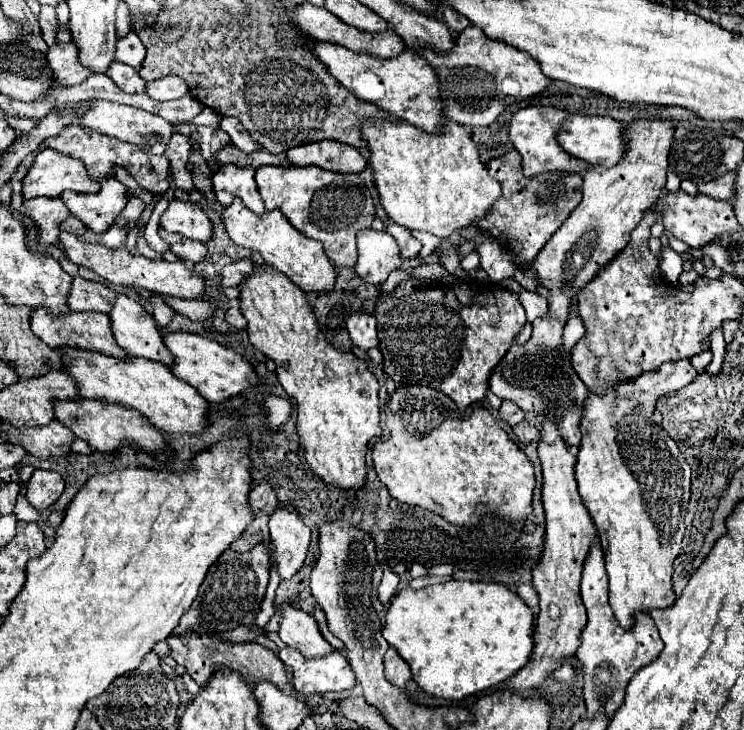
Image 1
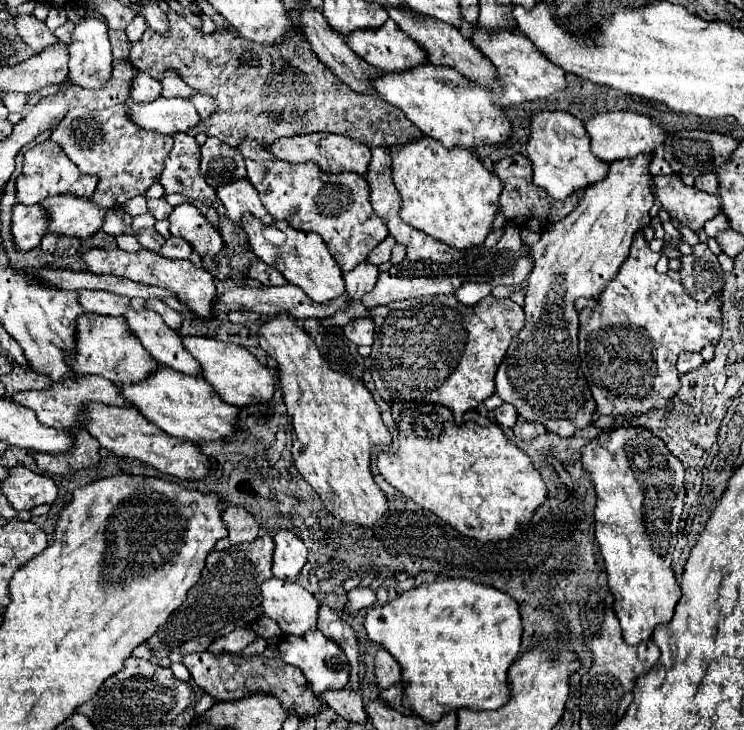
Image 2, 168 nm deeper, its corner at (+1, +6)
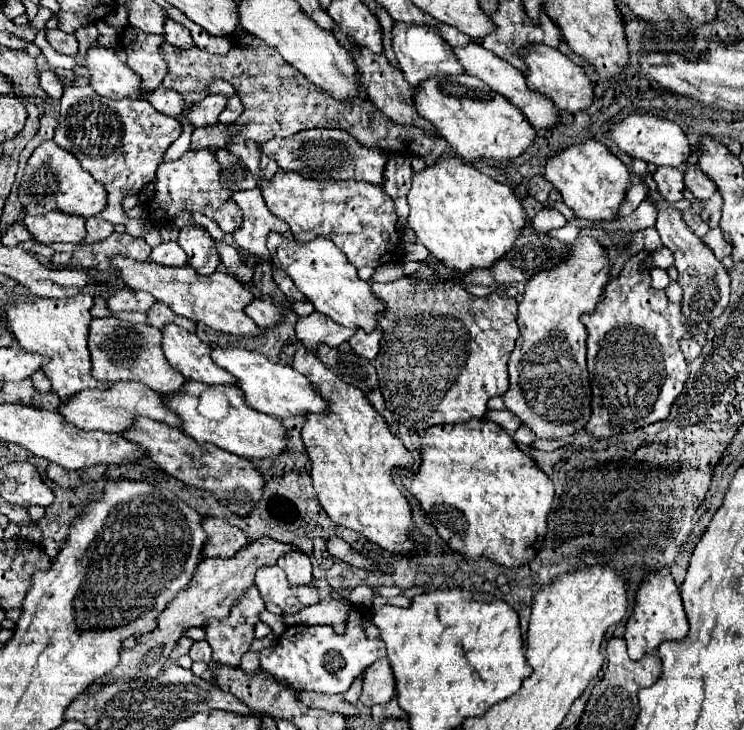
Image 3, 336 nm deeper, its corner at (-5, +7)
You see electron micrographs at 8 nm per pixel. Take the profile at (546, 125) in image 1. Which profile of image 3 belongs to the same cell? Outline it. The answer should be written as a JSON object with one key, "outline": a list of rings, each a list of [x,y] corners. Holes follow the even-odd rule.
{"outline":[[[597,140],[575,144],[553,156],[547,162],[545,178],[561,192],[563,202],[575,212],[577,218],[599,222],[619,218],[619,206],[625,202],[629,186],[627,166],[615,154],[611,154],[605,144]]]}

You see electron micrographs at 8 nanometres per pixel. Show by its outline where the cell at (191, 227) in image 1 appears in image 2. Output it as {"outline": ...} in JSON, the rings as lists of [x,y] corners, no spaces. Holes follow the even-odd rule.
{"outline":[[[191,203],[177,205],[169,215],[169,223],[171,223],[171,229],[169,229],[171,235],[183,237],[185,241],[189,241],[193,251],[199,257],[205,257],[205,255],[215,257],[223,247],[223,239],[219,231]]]}

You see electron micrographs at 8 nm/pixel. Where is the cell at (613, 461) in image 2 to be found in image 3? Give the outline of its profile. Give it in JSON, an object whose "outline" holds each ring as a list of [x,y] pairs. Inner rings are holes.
{"outline":[[[659,572],[647,574],[635,596],[635,610],[627,620],[627,630],[623,636],[631,660],[641,660],[645,654],[659,648],[659,644],[665,640],[683,640],[687,632],[689,632],[689,624],[681,602],[681,592],[675,586],[673,578],[661,576]]]}

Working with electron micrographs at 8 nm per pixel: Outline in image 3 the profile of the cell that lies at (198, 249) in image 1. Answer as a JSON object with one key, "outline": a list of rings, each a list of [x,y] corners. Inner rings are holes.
{"outline":[[[163,242],[155,246],[153,252],[149,254],[149,260],[161,266],[177,266],[177,268],[187,264],[187,256],[177,242]]]}

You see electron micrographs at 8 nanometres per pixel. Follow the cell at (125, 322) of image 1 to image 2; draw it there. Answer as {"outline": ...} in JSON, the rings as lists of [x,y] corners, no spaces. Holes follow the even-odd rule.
{"outline":[[[129,307],[129,313],[125,313],[125,321],[131,333],[157,363],[163,363],[187,375],[201,375],[199,363],[191,353],[185,351],[181,337],[173,329],[169,329],[157,313],[149,309],[135,311],[133,307]]]}

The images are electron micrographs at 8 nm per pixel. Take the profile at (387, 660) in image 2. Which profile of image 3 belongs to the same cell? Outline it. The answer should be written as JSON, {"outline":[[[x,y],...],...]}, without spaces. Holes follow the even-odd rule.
{"outline":[[[385,658],[377,660],[363,674],[363,692],[359,696],[359,702],[371,708],[375,704],[387,704],[393,696],[395,696],[393,670]]]}

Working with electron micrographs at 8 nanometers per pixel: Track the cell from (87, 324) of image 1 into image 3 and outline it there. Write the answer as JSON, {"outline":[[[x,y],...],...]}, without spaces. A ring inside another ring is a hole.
{"outline":[[[95,318],[89,326],[89,352],[93,362],[93,378],[107,382],[133,380],[153,388],[159,394],[175,394],[183,388],[185,376],[175,372],[161,348],[161,332],[149,324],[135,324],[111,318]]]}

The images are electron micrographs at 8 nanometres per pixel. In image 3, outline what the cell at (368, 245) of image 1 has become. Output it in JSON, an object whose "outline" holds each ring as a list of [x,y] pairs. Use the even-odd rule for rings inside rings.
{"outline":[[[313,312],[303,316],[295,324],[295,340],[309,350],[315,350],[319,344],[325,346],[339,346],[341,342],[349,340],[355,334],[355,328],[339,328],[331,318],[323,316],[321,312]]]}

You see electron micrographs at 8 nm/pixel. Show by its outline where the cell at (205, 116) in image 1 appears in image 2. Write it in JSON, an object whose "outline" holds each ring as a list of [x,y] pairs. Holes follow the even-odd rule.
{"outline":[[[157,99],[151,103],[131,103],[127,117],[145,131],[173,135],[189,131],[201,117],[187,99]]]}

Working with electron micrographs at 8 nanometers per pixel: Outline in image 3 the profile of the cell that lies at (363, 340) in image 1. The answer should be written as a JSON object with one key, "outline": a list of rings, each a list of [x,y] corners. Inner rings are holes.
{"outline":[[[375,328],[371,334],[357,330],[351,338],[349,338],[349,346],[353,348],[353,352],[365,360],[373,360],[379,352],[379,340],[381,340],[381,328]]]}

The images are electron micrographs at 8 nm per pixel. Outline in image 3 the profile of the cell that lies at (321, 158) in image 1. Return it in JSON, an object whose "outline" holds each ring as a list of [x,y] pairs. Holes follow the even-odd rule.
{"outline":[[[313,128],[289,138],[271,138],[261,144],[261,152],[273,158],[283,172],[297,172],[319,180],[357,180],[377,186],[383,184],[383,168],[387,164],[385,152],[365,148],[351,134],[333,128]]]}

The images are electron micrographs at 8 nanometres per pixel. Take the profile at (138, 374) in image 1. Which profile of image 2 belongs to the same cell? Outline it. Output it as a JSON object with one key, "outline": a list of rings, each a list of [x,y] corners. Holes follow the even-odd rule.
{"outline":[[[157,365],[157,369],[139,383],[119,385],[119,393],[147,421],[153,421],[159,429],[177,439],[203,443],[229,437],[229,433],[235,433],[237,429],[237,413],[239,413],[237,407],[223,403],[205,379],[173,371],[165,365]]]}

